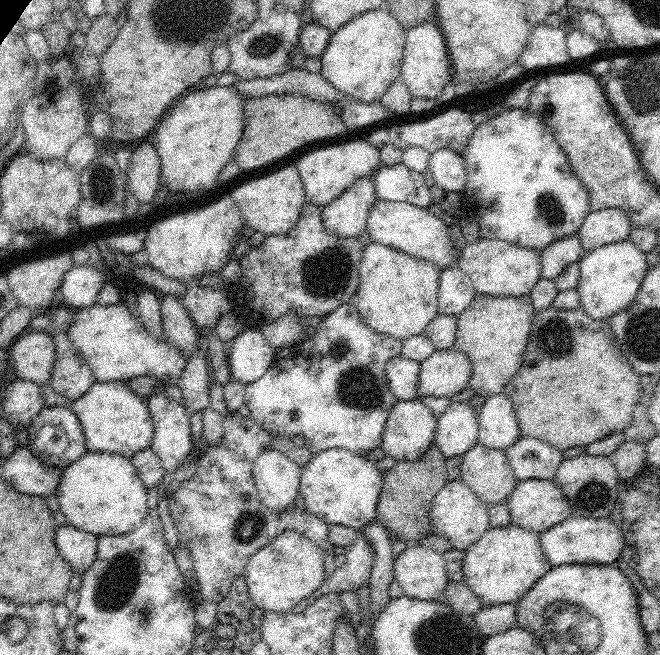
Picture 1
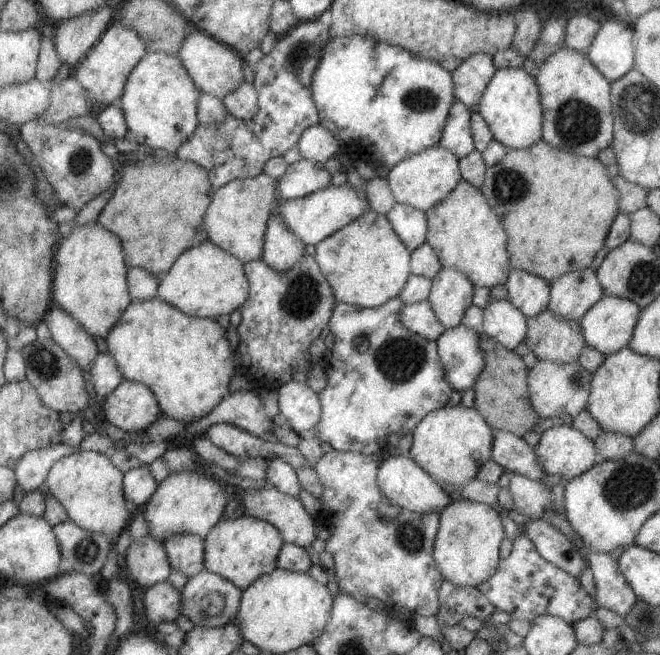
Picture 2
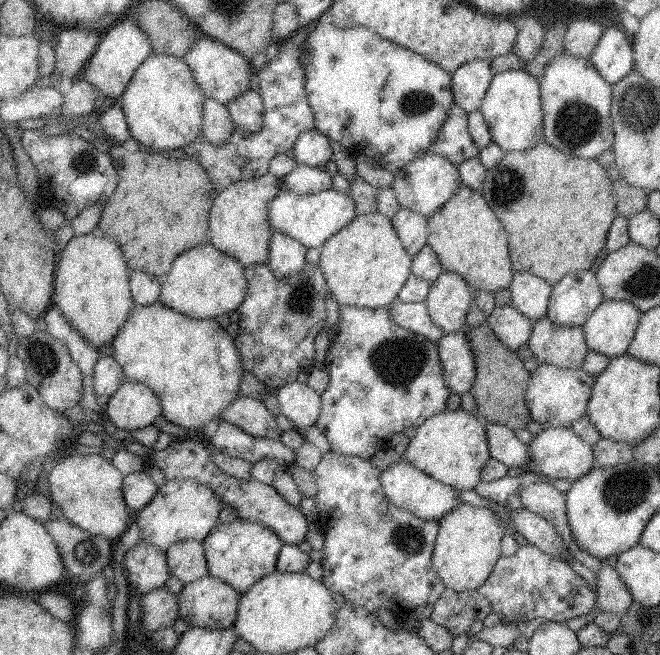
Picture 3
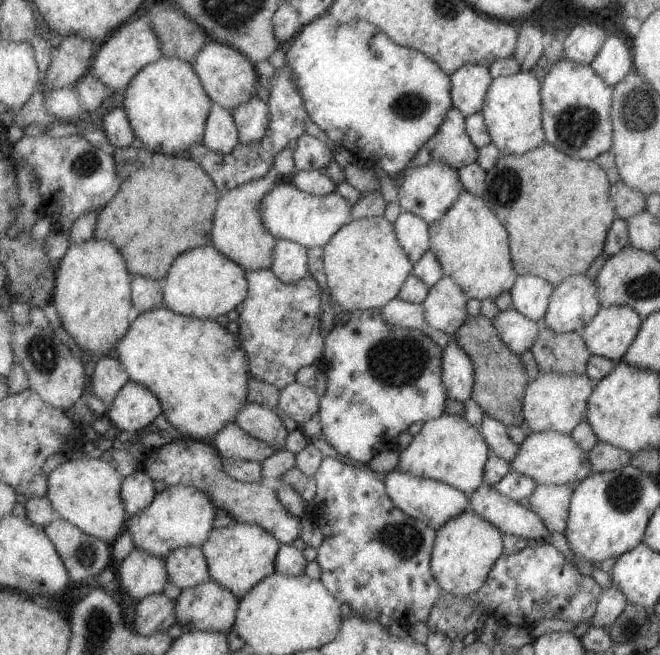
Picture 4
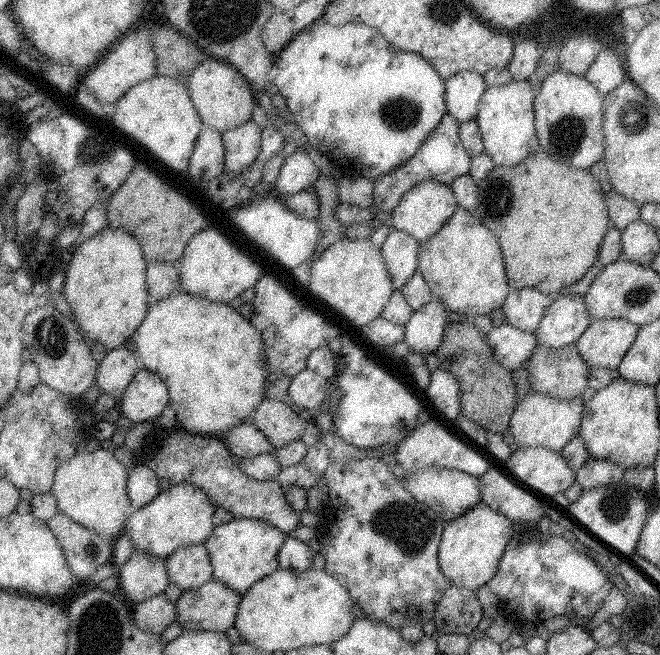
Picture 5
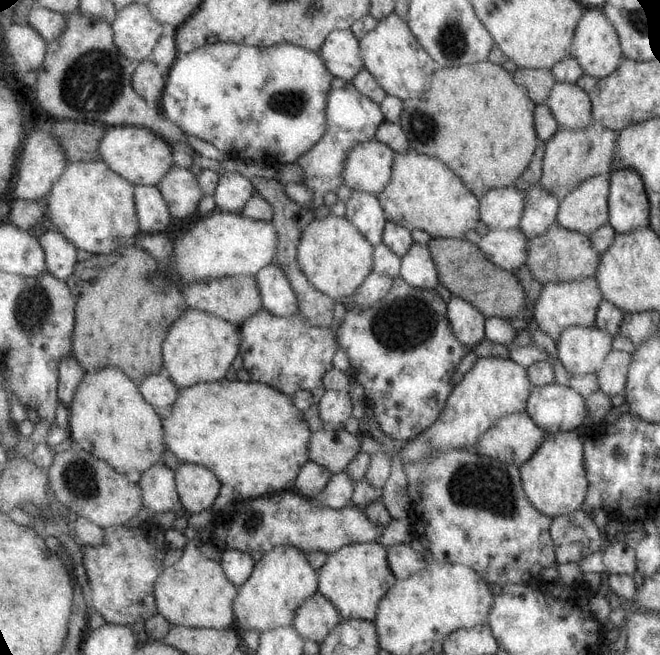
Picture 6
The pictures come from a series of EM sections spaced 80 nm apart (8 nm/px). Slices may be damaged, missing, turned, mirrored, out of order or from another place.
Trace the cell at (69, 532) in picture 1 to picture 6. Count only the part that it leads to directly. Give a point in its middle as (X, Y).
(465, 644)

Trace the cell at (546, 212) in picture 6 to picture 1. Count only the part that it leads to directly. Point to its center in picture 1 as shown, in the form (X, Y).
(528, 457)

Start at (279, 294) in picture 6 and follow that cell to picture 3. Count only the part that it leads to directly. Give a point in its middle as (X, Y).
(288, 256)

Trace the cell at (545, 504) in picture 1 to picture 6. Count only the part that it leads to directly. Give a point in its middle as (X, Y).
(584, 210)

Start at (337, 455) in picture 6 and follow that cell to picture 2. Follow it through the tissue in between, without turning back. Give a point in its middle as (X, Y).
(246, 410)

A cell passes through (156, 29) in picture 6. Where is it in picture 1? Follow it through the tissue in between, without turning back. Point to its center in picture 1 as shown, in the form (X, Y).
(547, 52)

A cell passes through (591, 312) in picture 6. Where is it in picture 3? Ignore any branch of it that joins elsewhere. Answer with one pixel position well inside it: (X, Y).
(555, 398)

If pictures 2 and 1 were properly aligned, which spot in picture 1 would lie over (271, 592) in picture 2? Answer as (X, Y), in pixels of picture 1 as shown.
(105, 474)

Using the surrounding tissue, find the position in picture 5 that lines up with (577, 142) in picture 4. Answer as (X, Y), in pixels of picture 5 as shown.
(571, 150)

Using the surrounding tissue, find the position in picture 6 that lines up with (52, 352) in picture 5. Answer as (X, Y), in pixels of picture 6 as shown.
(93, 495)

